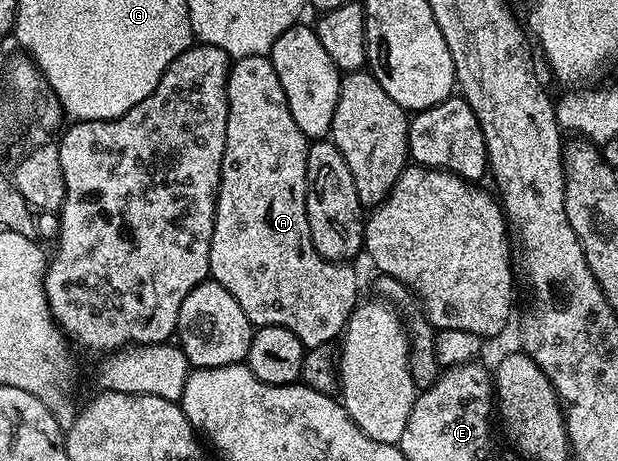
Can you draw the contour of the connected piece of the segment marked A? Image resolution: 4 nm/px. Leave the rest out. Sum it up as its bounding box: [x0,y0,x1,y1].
[209,55,358,349]

